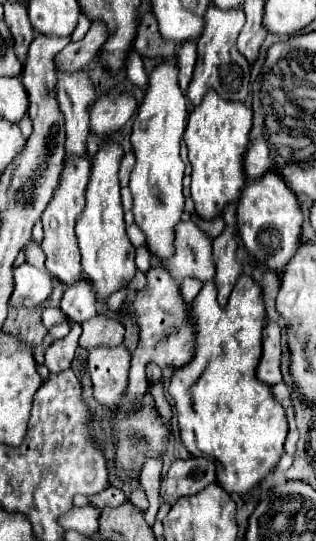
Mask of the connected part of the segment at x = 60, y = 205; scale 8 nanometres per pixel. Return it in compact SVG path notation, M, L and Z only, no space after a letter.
M88 154L68 158L68 162L64 162L64 170L60 176L60 184L54 192L54 198L50 200L48 208L44 210L40 218L44 224L44 240L40 246L46 254L46 268L52 276L56 276L64 284L74 282L76 278L84 276L82 266L80 266L80 250L78 250L78 238L76 238L74 226L76 226L76 218L80 210L84 208L84 186L88 182L88 172L90 172Z

